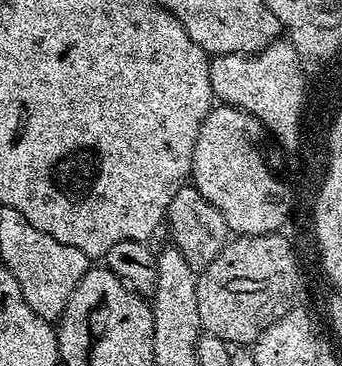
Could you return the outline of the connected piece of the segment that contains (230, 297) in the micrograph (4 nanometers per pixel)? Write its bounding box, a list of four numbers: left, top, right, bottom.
[197,233,301,346]

